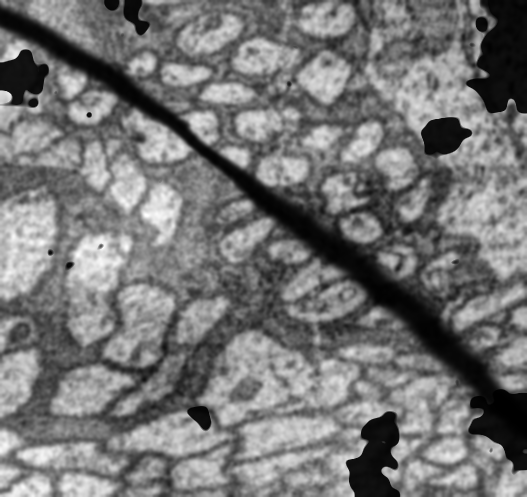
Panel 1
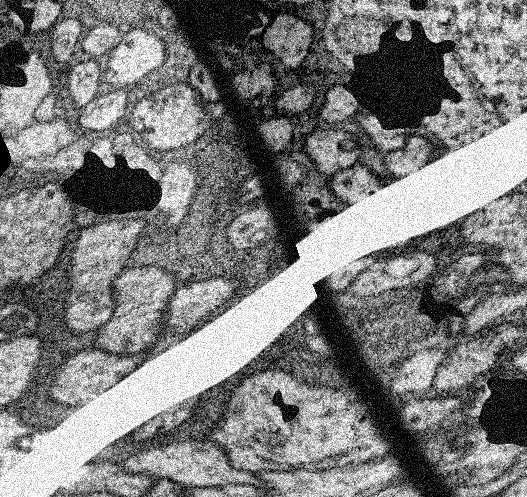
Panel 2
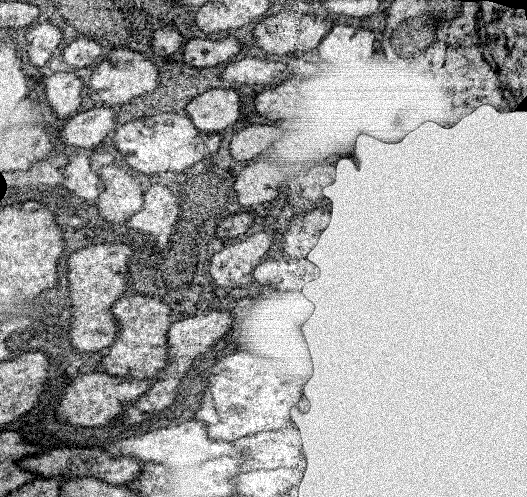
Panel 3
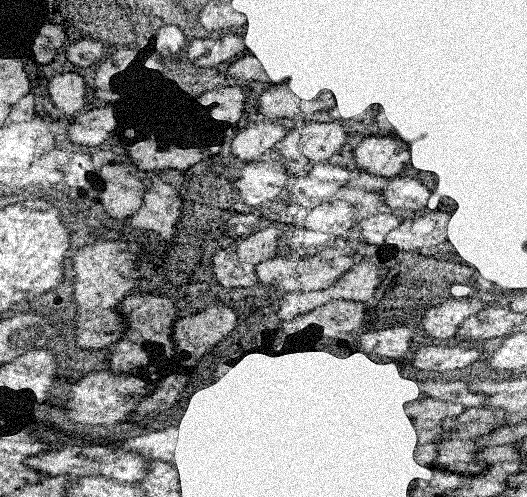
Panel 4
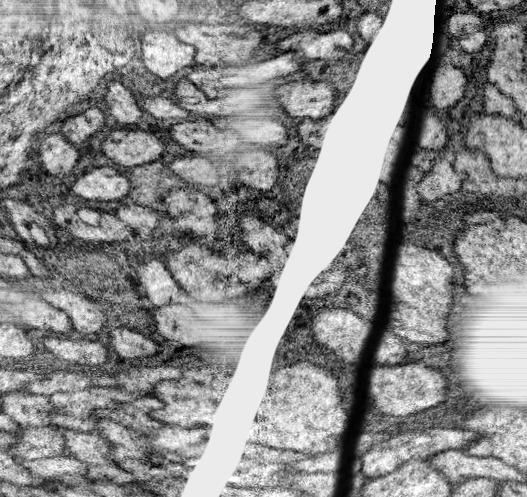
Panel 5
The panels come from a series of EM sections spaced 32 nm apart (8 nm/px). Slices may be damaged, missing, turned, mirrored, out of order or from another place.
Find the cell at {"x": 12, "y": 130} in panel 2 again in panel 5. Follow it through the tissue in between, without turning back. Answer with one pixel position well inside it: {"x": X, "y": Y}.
{"x": 506, "y": 73}

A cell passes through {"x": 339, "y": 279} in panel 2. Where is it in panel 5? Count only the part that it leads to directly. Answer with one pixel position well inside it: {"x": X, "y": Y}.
{"x": 146, "y": 222}

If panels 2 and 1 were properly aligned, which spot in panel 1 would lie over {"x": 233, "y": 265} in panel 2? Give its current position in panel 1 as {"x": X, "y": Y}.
{"x": 234, "y": 277}

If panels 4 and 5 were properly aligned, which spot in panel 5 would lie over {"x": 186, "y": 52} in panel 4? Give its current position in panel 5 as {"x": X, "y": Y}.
{"x": 357, "y": 43}

